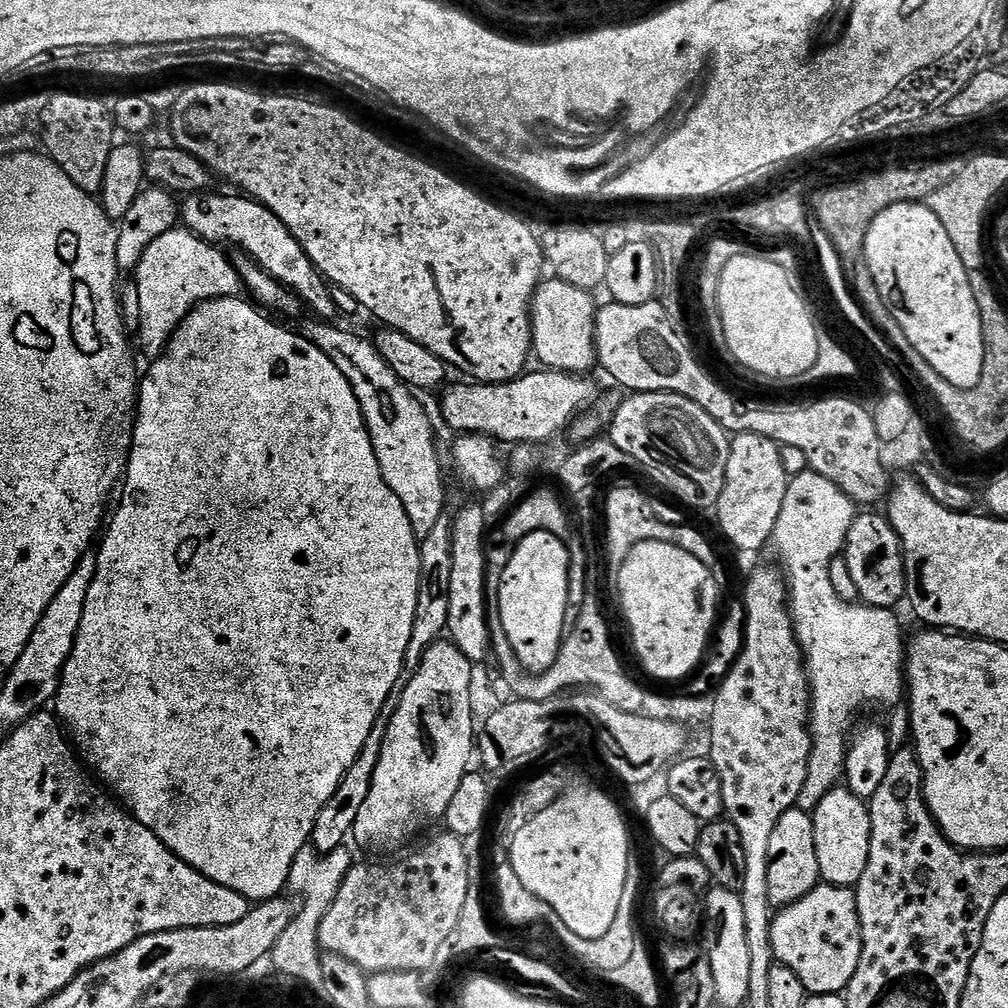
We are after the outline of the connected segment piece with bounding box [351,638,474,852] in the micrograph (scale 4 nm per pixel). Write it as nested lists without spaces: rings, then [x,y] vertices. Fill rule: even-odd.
[[[441,638],[435,644],[431,644],[426,650],[426,654],[422,658],[422,662],[418,666],[418,670],[411,673],[409,680],[403,685],[400,692],[400,700],[396,704],[396,709],[386,732],[386,742],[382,744],[382,758],[378,758],[378,770],[374,770],[374,782],[370,782],[370,798],[366,798],[366,806],[362,806],[362,811],[358,813],[358,822],[354,822],[354,830],[351,839],[356,840],[356,844],[360,848],[373,848],[376,852],[392,852],[395,848],[403,846],[407,840],[412,840],[419,834],[423,828],[428,828],[432,823],[443,821],[446,810],[450,806],[450,801],[454,799],[454,793],[458,790],[458,785],[462,783],[462,778],[468,775],[472,756],[474,760],[474,732],[472,736],[472,728],[474,721],[471,714],[470,706],[470,690],[474,677],[473,661],[466,658],[466,654],[462,654],[462,650],[458,650],[458,646],[449,642],[447,639]]]

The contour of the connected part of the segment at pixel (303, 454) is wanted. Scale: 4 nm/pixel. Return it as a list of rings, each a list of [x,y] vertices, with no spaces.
[[[234,296],[202,302],[193,312],[188,313],[188,317],[178,326],[164,353],[147,365],[148,373],[145,376],[143,373],[138,384],[136,425],[132,427],[132,449],[128,451],[128,467],[119,489],[120,505],[107,521],[106,531],[103,533],[104,541],[103,536],[99,541],[101,544],[100,548],[98,544],[96,552],[94,582],[90,582],[90,594],[86,594],[86,610],[82,610],[82,622],[78,626],[74,650],[66,662],[63,674],[60,675],[60,691],[56,693],[54,701],[55,715],[70,736],[72,731],[77,744],[75,747],[78,752],[80,747],[79,755],[83,763],[111,789],[115,799],[131,812],[138,822],[142,822],[142,826],[149,828],[179,860],[186,862],[206,878],[242,894],[250,902],[275,900],[283,893],[280,891],[288,888],[290,866],[294,866],[298,850],[302,850],[302,846],[311,841],[314,822],[322,806],[330,802],[330,794],[338,790],[338,782],[342,782],[346,770],[354,766],[358,750],[362,750],[370,730],[374,730],[374,726],[380,721],[380,711],[386,706],[386,698],[390,698],[390,694],[397,691],[401,683],[400,676],[405,675],[404,659],[406,646],[410,646],[410,634],[414,630],[414,610],[418,607],[420,577],[420,541],[414,534],[414,526],[410,526],[410,514],[406,514],[406,506],[398,502],[398,494],[394,494],[394,490],[386,486],[386,478],[382,478],[372,439],[350,382],[346,382],[342,370],[338,370],[338,366],[334,366],[334,362],[330,362],[330,358],[326,358],[326,354],[322,354],[322,350],[318,350],[318,346],[300,335],[299,331],[292,329],[291,332],[290,329],[267,320],[263,314],[265,315],[255,303]]]

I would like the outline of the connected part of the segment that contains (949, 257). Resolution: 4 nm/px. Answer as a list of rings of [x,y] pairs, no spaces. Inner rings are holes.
[[[924,202],[891,204],[874,218],[866,234],[864,262],[874,278],[874,286],[878,286],[882,302],[894,314],[894,322],[902,326],[902,334],[906,334],[910,346],[930,362],[933,373],[955,388],[973,388],[982,378],[984,365],[982,318],[978,314],[978,302],[974,302],[970,273],[962,266],[962,258],[958,258],[958,250],[954,250],[954,242],[950,242],[950,234],[946,234],[946,226],[942,226],[938,214]]]

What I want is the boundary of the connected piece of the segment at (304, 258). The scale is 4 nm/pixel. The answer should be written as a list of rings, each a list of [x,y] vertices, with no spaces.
[[[191,193],[185,197],[181,217],[185,227],[217,246],[230,244],[245,255],[251,256],[264,272],[288,288],[297,299],[307,302],[319,319],[326,322],[339,317],[333,300],[331,285],[314,266],[312,259],[302,250],[301,244],[289,228],[272,210],[243,194]]]

